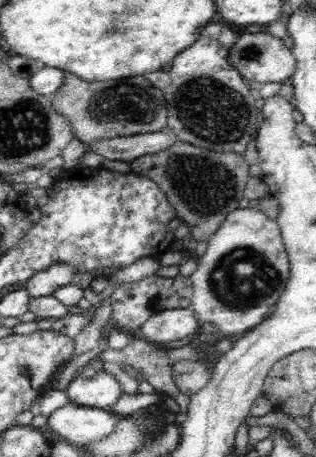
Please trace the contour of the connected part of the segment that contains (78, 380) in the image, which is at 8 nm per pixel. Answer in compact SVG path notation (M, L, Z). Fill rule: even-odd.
M109 372L95 373L92 378L78 376L68 384L67 396L74 405L108 410L123 396L121 382Z

